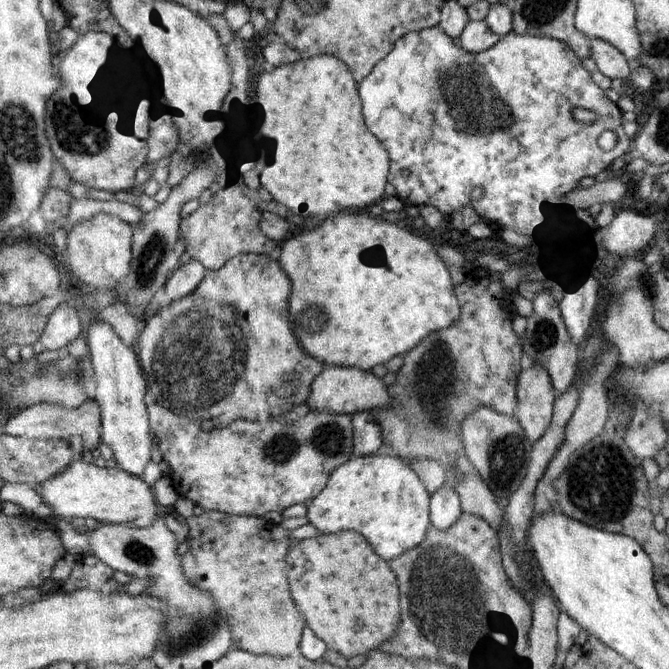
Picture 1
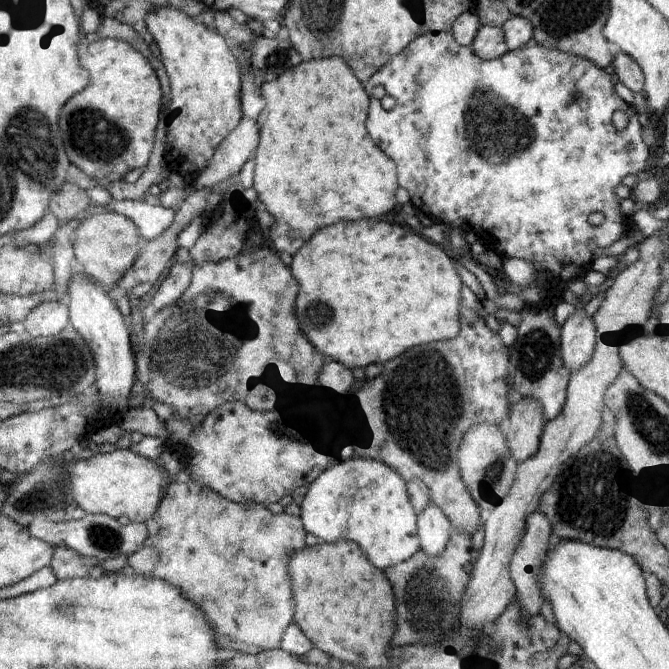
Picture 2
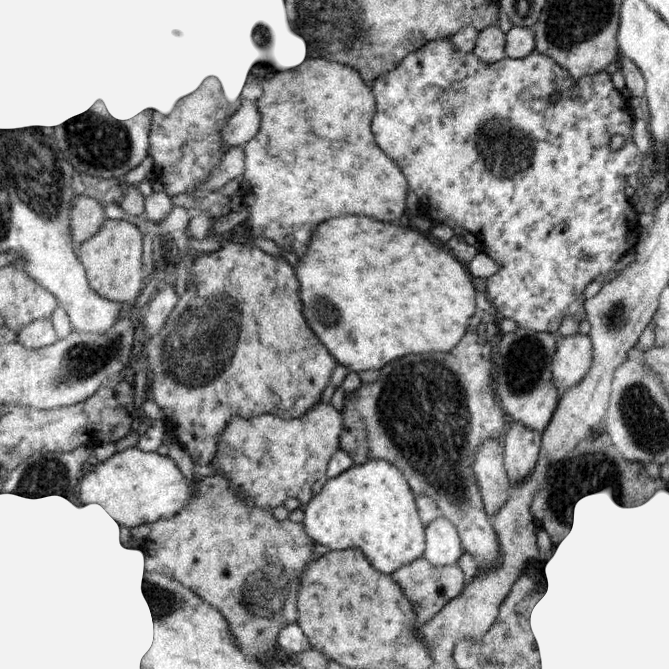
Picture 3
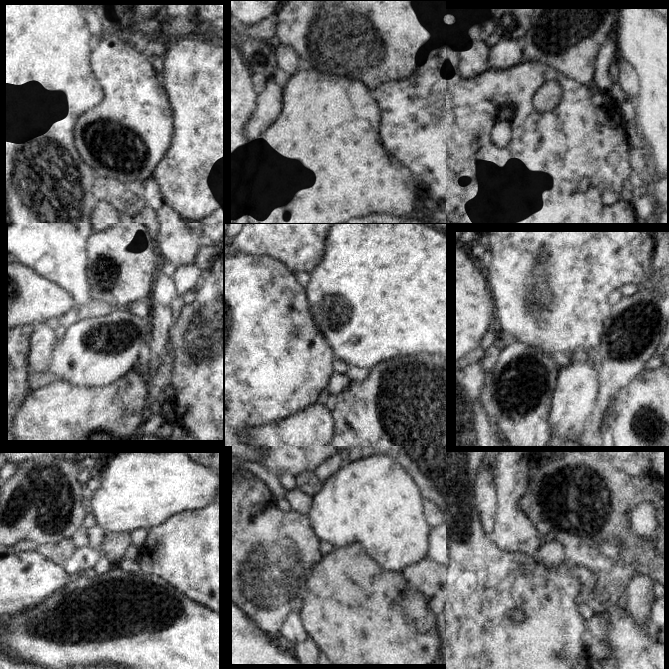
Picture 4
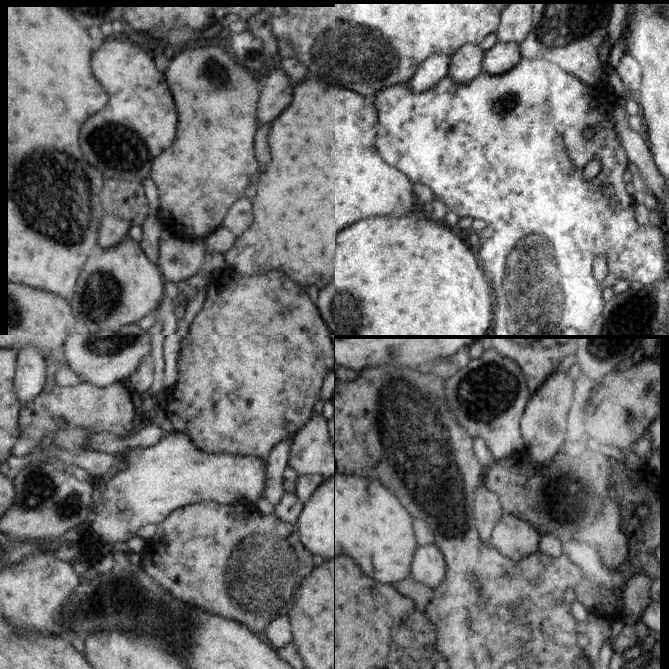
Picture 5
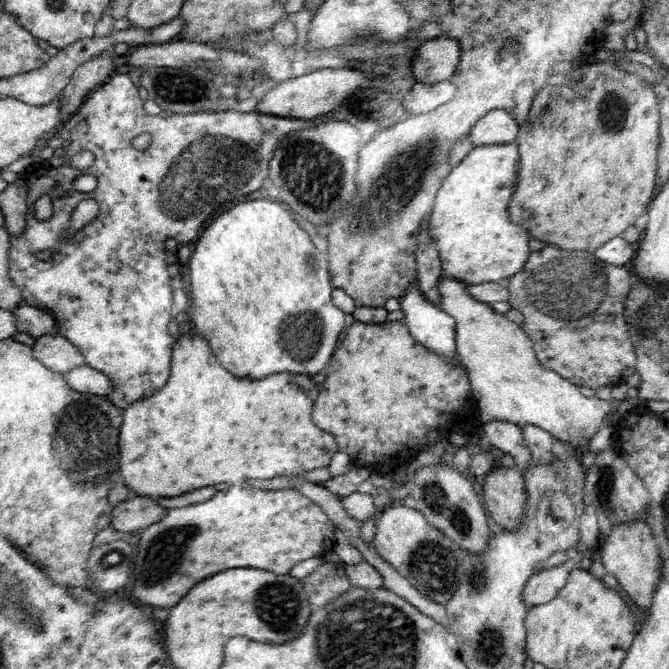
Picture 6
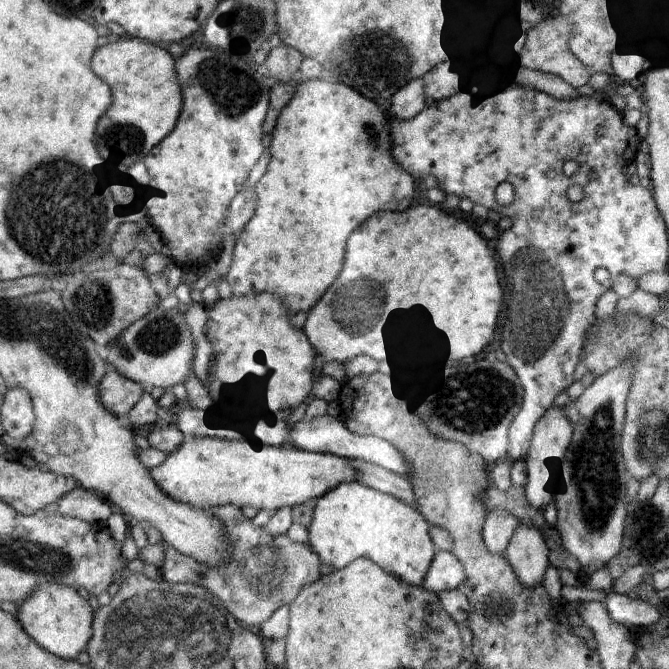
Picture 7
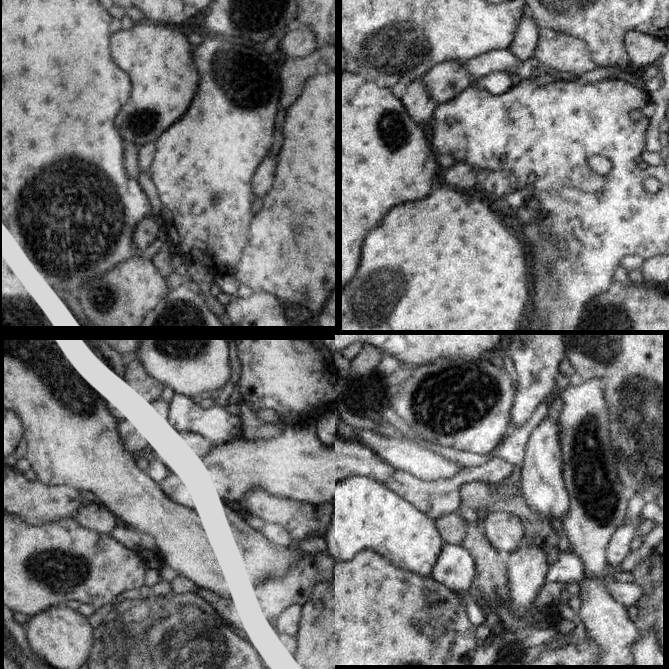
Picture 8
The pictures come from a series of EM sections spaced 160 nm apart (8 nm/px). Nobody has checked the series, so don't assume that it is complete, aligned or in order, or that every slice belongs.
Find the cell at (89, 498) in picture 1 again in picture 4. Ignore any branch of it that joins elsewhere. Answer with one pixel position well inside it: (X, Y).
(141, 489)

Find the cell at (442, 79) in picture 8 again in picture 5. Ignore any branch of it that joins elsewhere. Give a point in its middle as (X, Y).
(467, 62)

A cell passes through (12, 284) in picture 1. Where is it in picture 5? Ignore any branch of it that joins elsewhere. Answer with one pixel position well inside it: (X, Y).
(14, 319)

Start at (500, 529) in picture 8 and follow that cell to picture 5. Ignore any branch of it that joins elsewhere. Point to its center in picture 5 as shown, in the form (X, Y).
(487, 510)

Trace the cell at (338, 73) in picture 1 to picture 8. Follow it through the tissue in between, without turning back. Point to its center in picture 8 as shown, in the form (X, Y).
(354, 153)

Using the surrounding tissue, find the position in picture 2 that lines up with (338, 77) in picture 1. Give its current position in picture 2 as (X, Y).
(348, 73)

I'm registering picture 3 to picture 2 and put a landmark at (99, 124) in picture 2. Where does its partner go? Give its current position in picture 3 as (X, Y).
(89, 124)

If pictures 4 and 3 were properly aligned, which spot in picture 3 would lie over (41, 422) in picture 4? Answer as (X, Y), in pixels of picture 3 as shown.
(29, 434)

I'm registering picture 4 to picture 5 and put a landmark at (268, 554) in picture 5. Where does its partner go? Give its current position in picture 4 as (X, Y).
(277, 549)

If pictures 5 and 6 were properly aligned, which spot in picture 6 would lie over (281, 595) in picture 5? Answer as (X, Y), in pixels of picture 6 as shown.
(582, 263)

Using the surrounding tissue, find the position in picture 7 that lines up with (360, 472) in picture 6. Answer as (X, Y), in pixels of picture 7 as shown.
(201, 286)

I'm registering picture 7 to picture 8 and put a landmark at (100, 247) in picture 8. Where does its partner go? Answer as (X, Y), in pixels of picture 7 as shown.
(91, 261)

